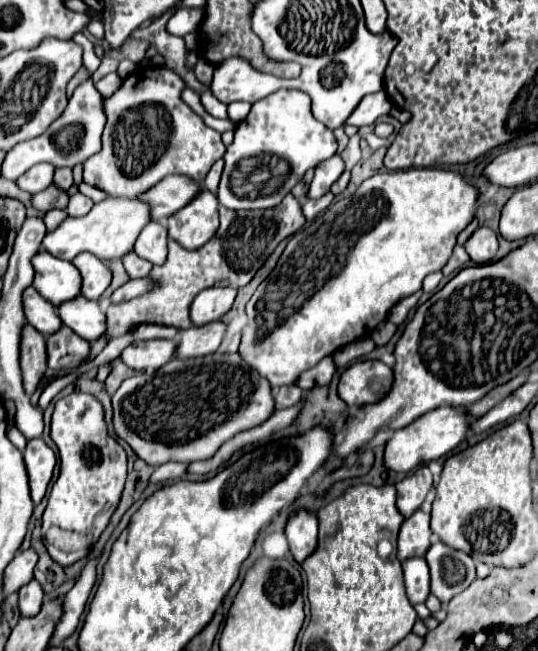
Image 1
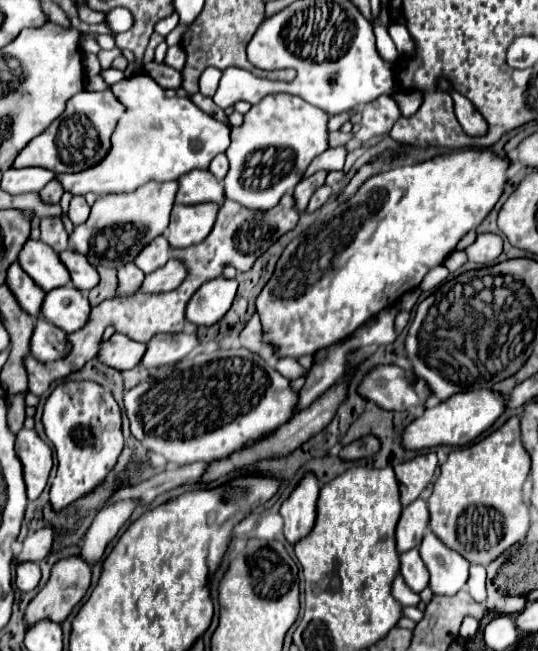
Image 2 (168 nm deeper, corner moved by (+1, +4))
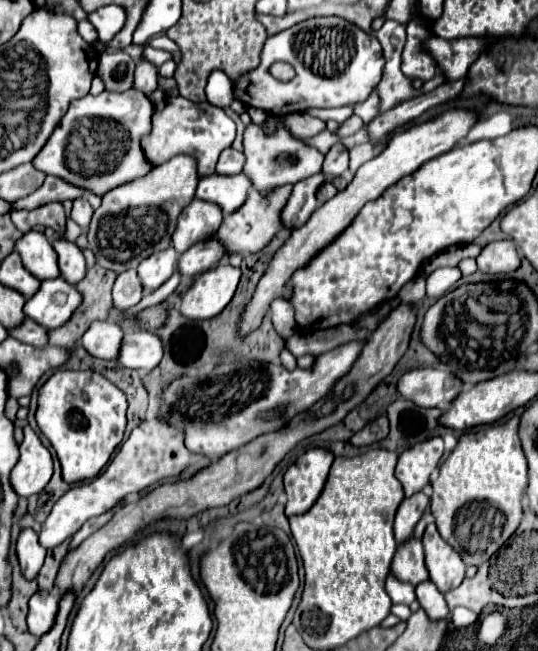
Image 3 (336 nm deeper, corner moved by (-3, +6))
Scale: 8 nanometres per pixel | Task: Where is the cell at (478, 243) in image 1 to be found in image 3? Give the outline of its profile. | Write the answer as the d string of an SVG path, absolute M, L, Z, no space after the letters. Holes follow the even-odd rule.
M499 240L487 244L477 256L477 266L485 274L503 276L515 272L521 266L521 256L513 240Z

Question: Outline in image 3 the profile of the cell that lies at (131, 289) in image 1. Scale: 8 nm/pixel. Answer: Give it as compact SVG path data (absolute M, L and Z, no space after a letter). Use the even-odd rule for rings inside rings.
M209 238L205 242L197 242L195 246L191 246L187 252L181 254L177 268L183 276L197 276L213 266L217 266L223 256L227 256L225 246L221 246L219 238Z

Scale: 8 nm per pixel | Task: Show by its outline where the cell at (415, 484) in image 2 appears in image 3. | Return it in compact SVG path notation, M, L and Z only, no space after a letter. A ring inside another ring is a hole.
M435 436L425 442L419 442L399 454L395 476L401 482L405 496L419 492L427 482L437 462L443 456L443 438Z

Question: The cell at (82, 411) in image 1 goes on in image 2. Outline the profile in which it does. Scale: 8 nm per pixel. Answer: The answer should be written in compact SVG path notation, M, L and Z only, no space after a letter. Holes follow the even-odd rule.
M61 382L45 402L43 426L47 438L57 452L57 476L51 484L49 500L55 512L67 508L75 500L89 496L103 484L107 474L115 468L123 450L121 408L109 390L95 382Z

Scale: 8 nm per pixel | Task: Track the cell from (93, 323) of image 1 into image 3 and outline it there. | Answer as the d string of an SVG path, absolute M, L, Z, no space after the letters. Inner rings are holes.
M61 276L41 280L37 294L27 298L23 312L43 328L59 328L81 304L81 294Z

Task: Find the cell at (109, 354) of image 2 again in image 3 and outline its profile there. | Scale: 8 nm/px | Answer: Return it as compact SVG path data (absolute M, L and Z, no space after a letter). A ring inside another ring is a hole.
M95 320L81 338L81 346L95 358L115 360L121 348L123 330L107 320Z

